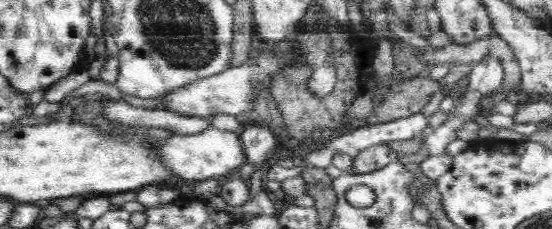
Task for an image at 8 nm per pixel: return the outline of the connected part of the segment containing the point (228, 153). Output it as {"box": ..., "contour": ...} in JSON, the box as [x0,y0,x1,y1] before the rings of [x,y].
{"box":[162,126,248,183],"contour":[[[209,126],[203,133],[186,134],[168,141],[162,149],[162,160],[164,160],[164,164],[168,164],[175,171],[175,175],[179,175],[189,182],[197,183],[210,178],[222,180],[230,171],[238,171],[238,168],[248,163],[248,157],[239,136],[237,131],[231,133]]]}

